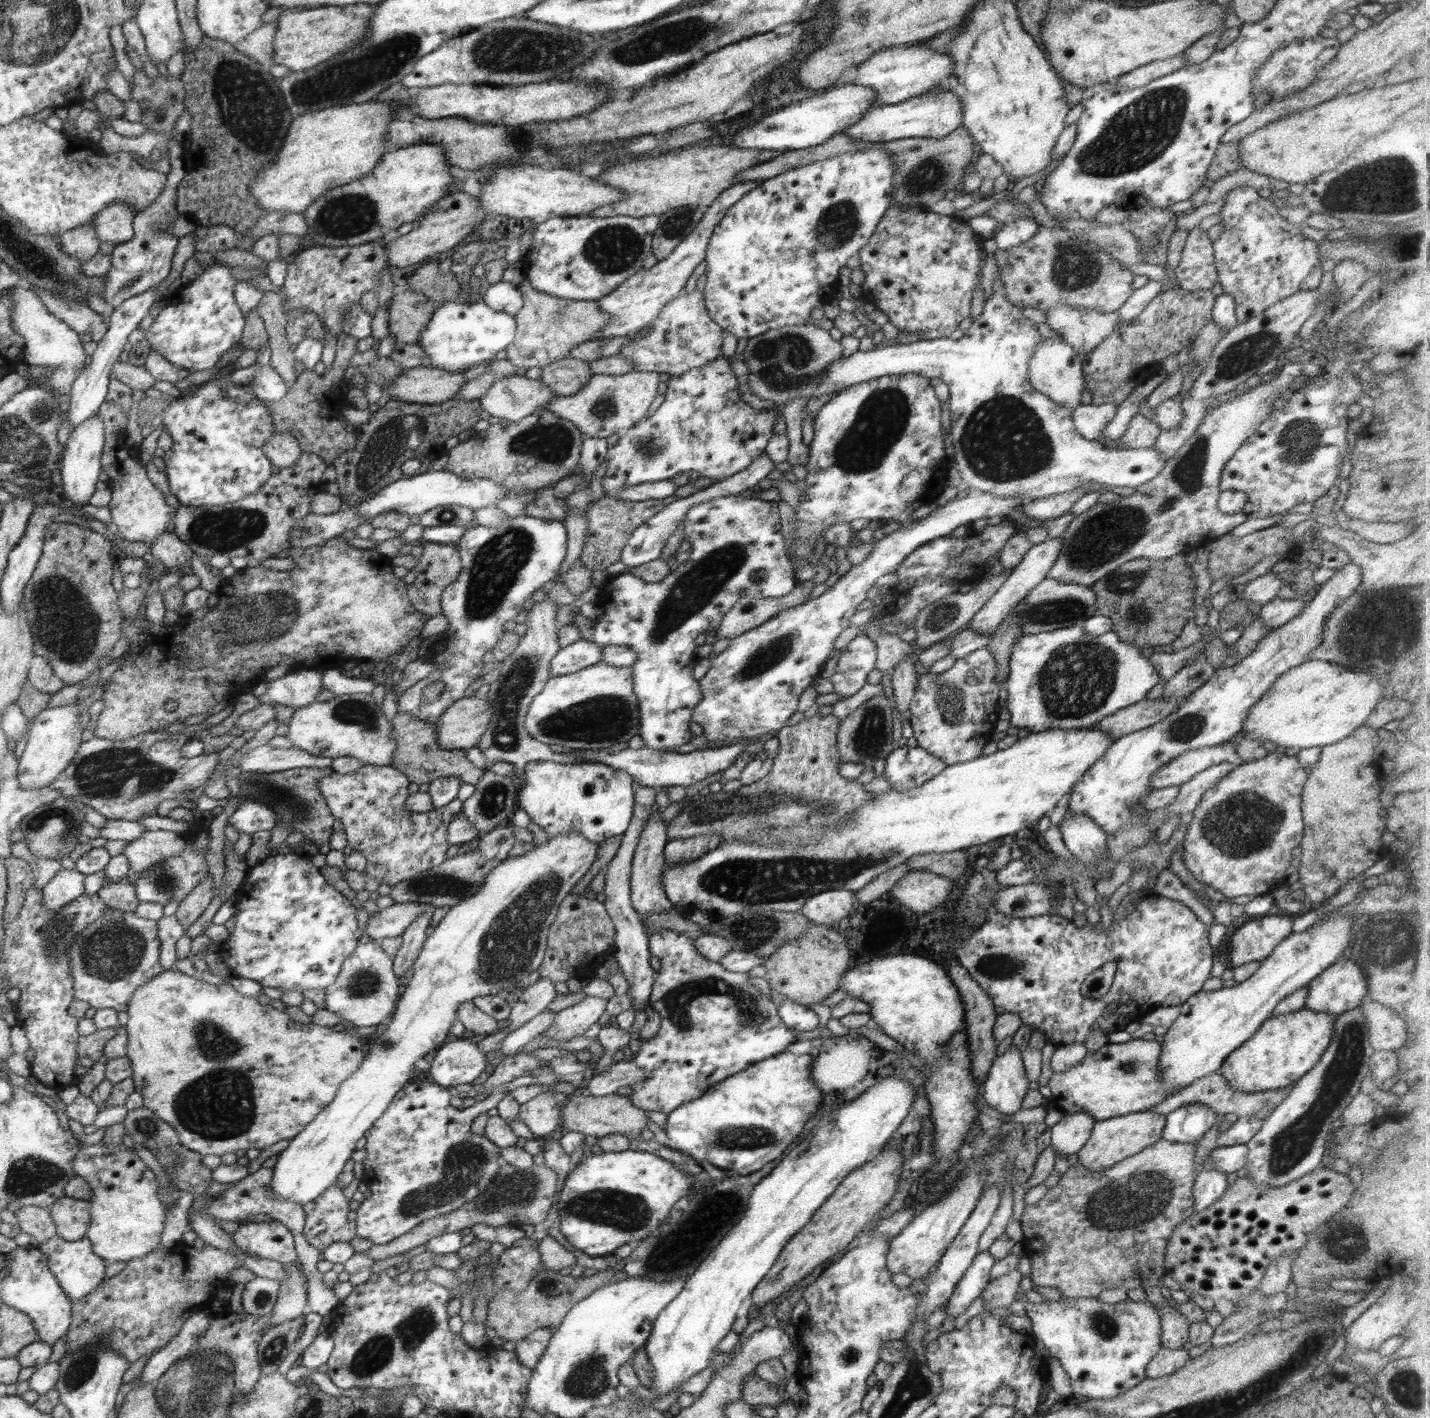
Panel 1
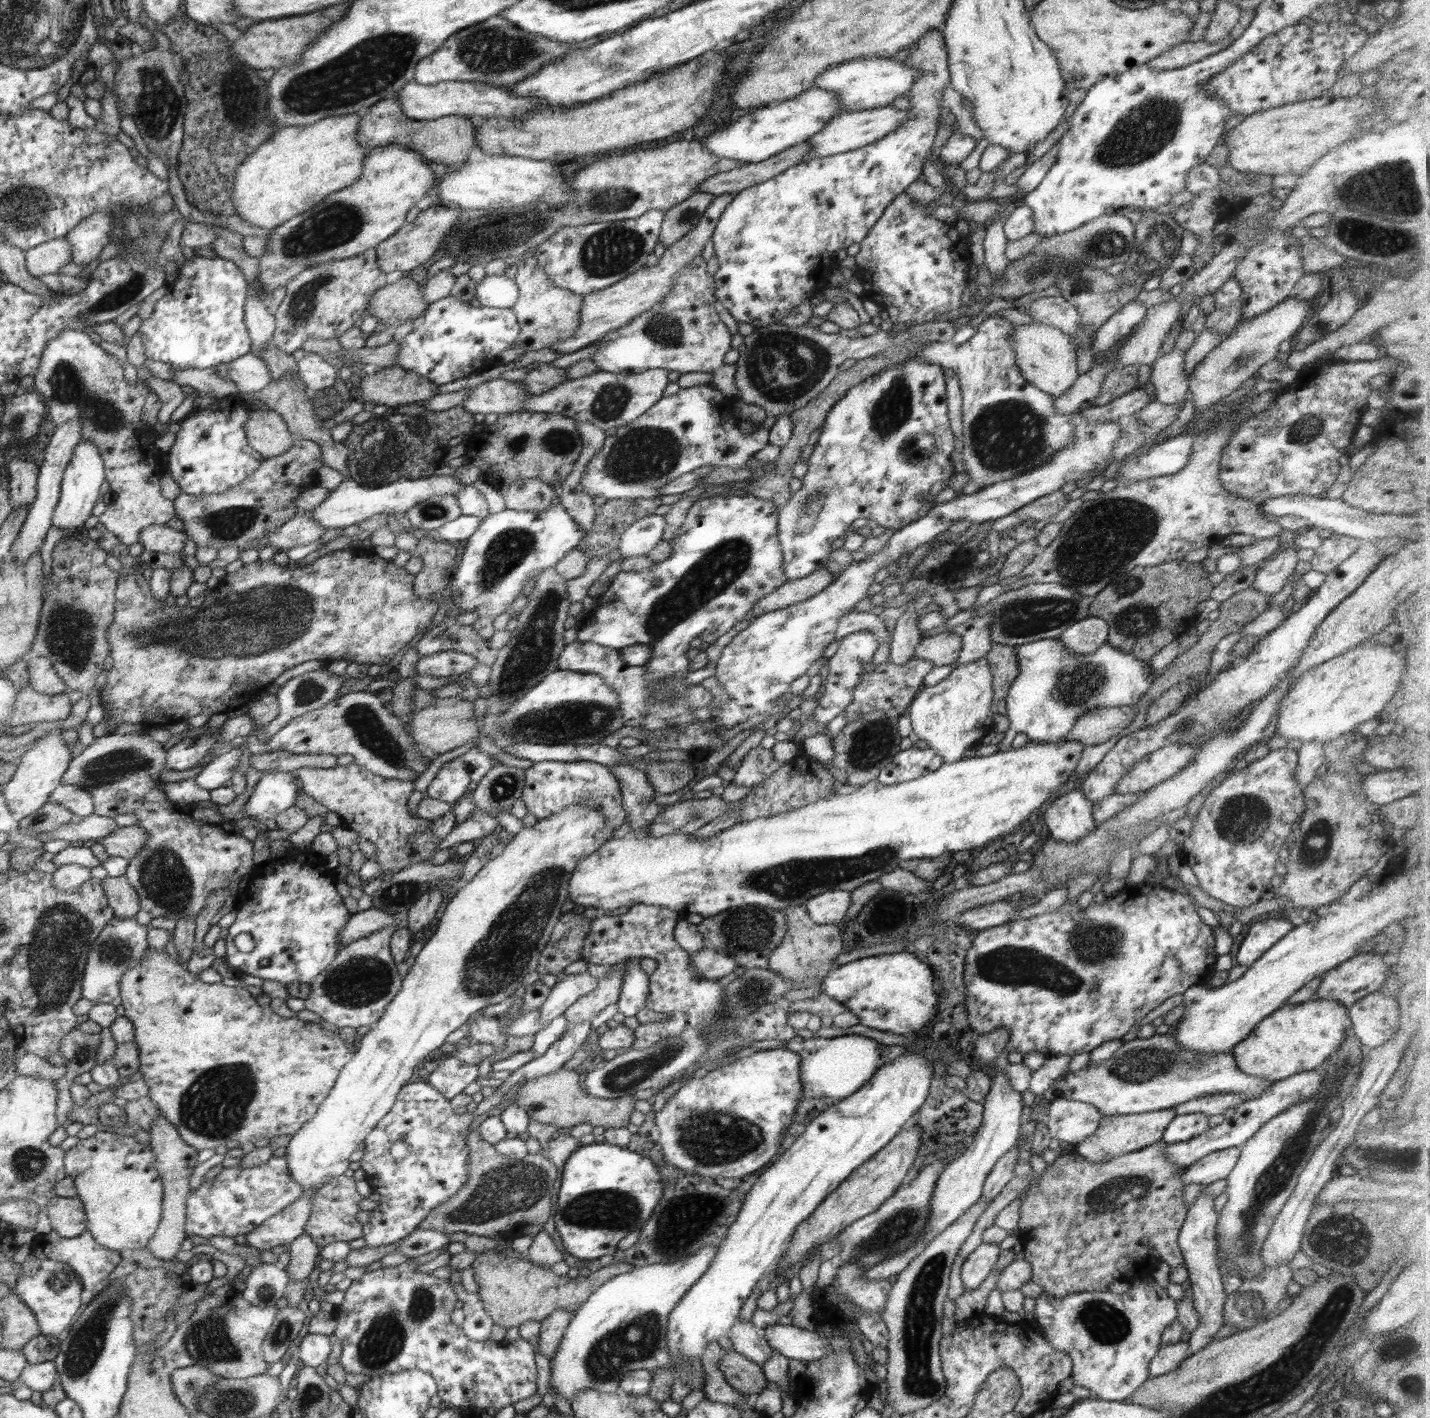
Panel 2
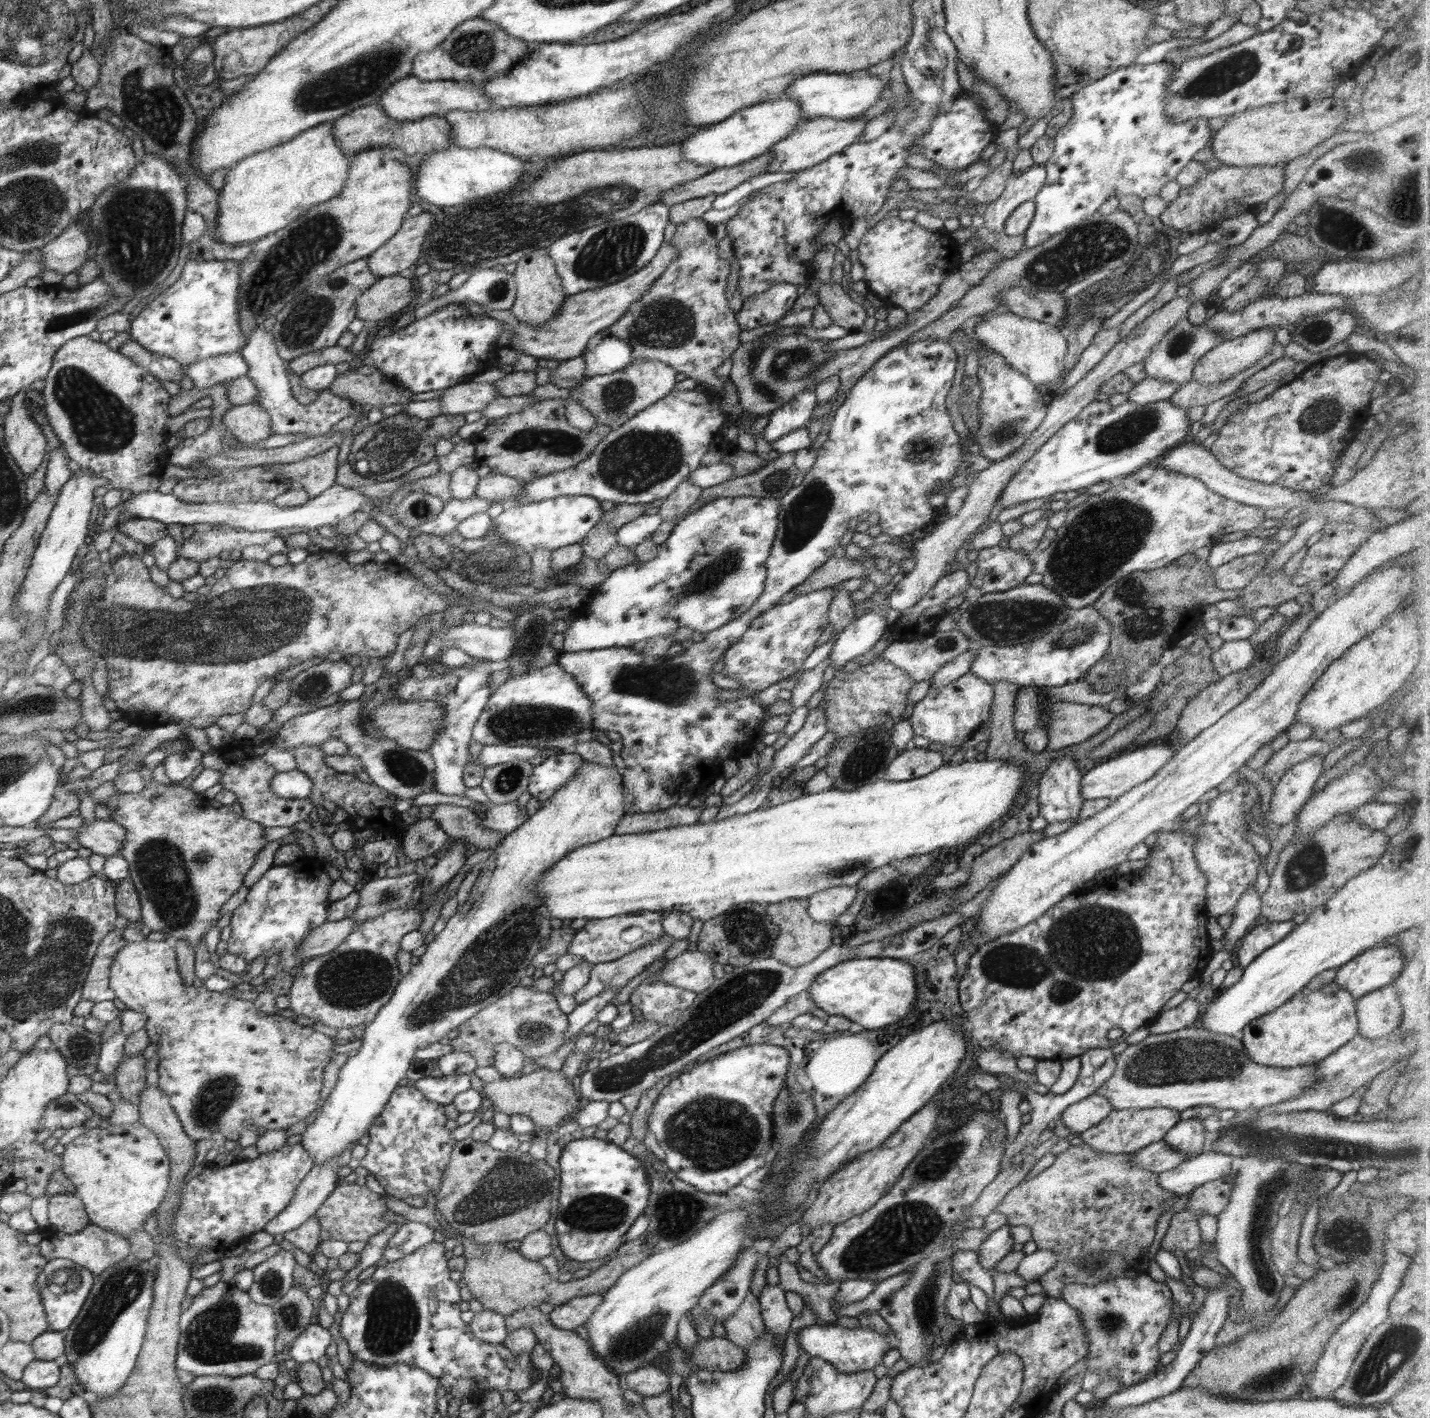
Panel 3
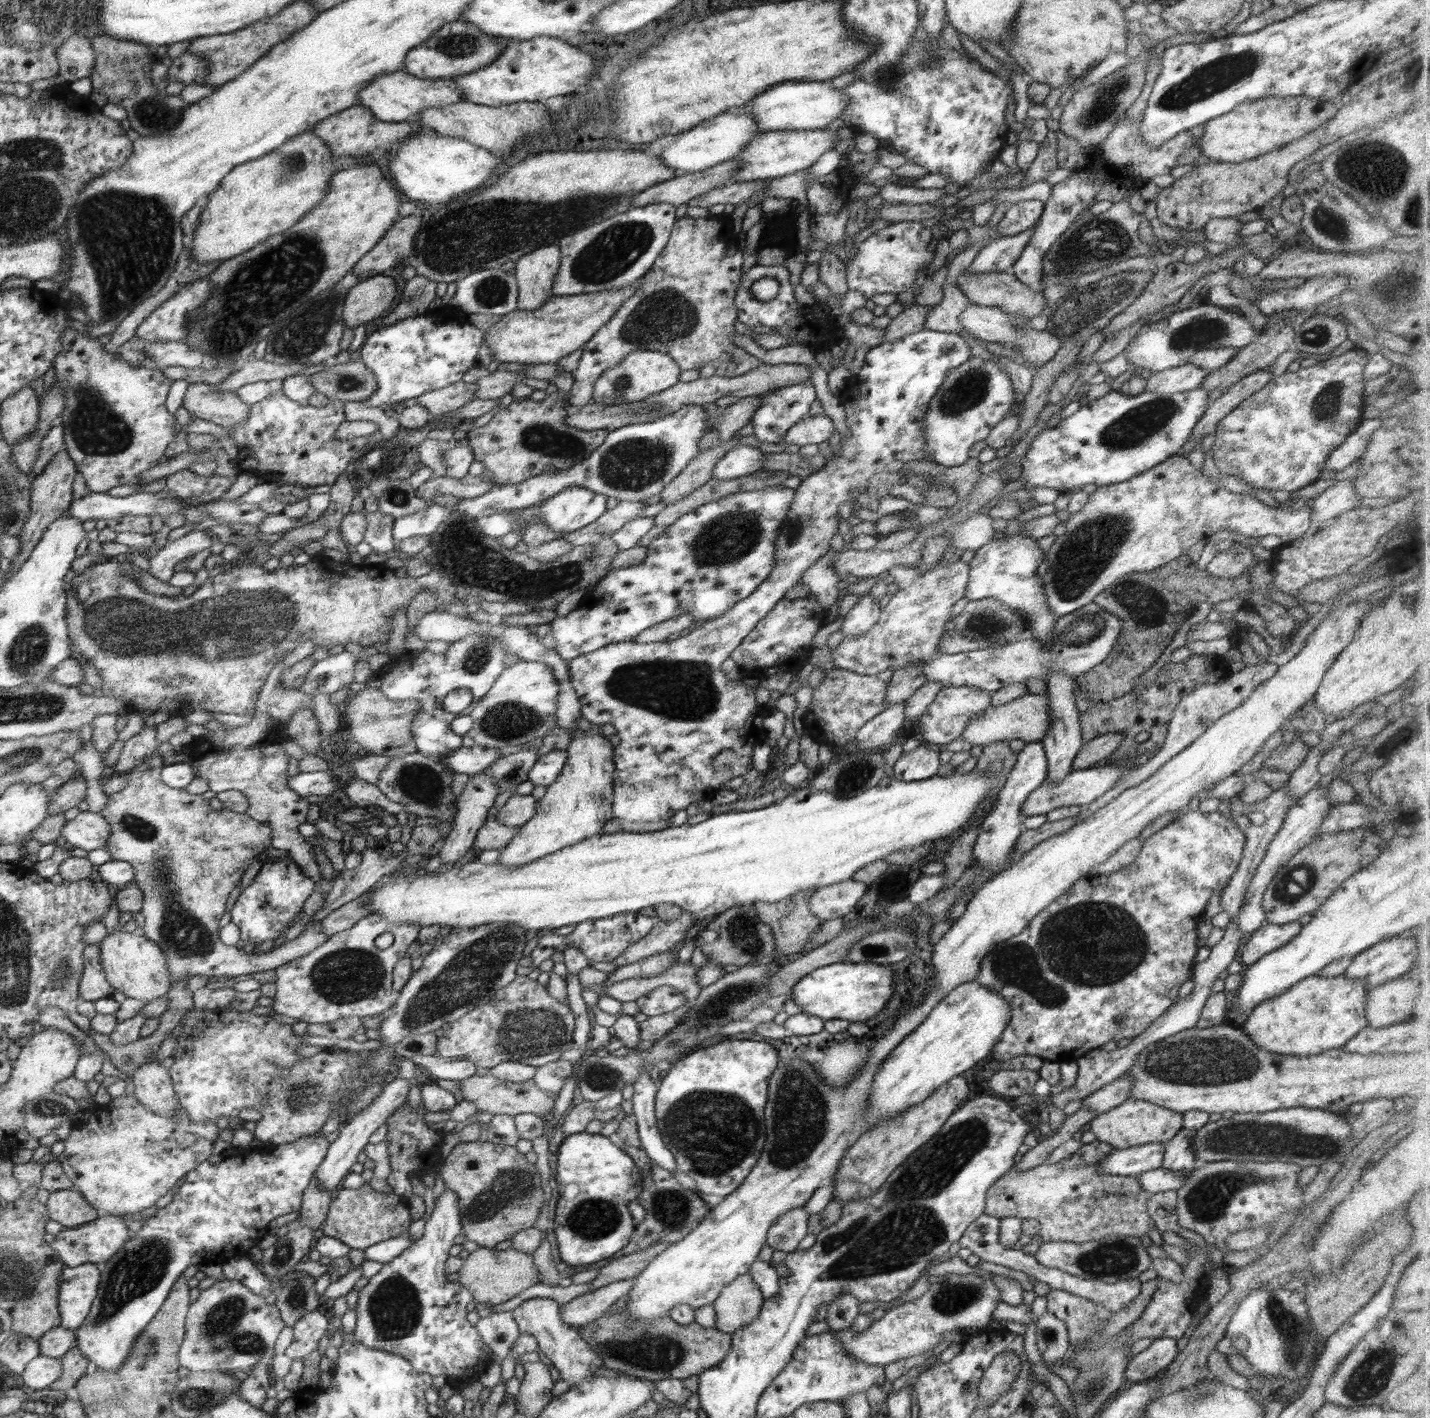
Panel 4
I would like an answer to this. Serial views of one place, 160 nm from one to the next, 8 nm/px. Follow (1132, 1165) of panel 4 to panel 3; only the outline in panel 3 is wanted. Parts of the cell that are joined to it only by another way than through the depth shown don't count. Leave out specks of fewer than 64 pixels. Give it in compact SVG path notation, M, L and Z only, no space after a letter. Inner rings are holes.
M1163 1140L1149 1144L1132 1154L1136 1166L1160 1174L1176 1168L1189 1158L1182 1151L1175 1151Z

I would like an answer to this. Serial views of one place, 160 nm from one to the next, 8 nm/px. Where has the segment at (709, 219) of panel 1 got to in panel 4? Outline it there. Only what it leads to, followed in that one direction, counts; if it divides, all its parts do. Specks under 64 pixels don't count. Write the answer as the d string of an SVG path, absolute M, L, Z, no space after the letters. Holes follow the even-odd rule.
M640 277L632 285L619 289L610 289L609 291L600 291L597 293L586 293L572 296L556 296L547 300L537 311L518 310L503 315L498 323L494 323L490 329L486 329L486 344L492 350L494 359L499 362L520 362L525 365L543 365L548 363L557 363L558 360L572 354L575 350L580 350L585 343L588 343L602 327L615 315L615 312L622 306L625 300L628 300L635 294L641 285Z

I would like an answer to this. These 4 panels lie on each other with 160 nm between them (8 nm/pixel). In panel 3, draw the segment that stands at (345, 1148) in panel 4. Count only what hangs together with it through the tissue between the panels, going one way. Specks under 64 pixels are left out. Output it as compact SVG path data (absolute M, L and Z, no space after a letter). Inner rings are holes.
M351 1149L343 1151L340 1156L335 1156L326 1164L318 1164L312 1168L309 1174L302 1179L289 1207L265 1228L270 1236L285 1235L317 1215L322 1204L333 1194L333 1190L340 1182L341 1178L337 1175L337 1168L348 1164L352 1158Z

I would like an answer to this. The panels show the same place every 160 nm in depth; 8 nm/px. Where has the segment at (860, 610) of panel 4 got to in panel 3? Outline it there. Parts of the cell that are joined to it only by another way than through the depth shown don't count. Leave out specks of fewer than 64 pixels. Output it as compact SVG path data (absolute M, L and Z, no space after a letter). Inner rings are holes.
M875 610L854 618L844 632L839 634L829 654L835 672L842 671L846 662L852 662L864 656L867 650L872 650L882 638L886 625L886 616L879 615Z

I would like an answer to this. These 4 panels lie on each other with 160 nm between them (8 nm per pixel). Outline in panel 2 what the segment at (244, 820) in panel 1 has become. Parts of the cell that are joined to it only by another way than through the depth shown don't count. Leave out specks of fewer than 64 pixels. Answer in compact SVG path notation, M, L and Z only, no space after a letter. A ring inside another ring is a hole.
M296 771L290 772L271 772L264 774L264 777L256 783L252 795L245 803L243 810L248 818L258 818L260 820L268 820L275 818L287 808L294 806L296 795L300 790L300 780L297 778Z

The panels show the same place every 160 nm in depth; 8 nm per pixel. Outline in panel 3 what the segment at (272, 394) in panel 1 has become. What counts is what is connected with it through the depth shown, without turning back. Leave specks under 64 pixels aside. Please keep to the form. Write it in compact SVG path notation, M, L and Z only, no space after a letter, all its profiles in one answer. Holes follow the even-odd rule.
M240 353L203 358L184 369L185 375L193 380L193 386L196 388L210 388L215 384L247 376L249 370L247 362Z

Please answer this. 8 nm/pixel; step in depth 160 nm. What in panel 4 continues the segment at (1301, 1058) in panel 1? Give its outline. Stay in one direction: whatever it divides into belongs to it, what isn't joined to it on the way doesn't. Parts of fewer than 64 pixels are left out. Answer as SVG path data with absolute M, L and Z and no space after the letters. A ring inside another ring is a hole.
M1344 975L1310 976L1280 996L1256 1006L1243 1023L1243 1030L1258 1048L1282 1055L1314 1056L1343 1048L1351 1038L1369 1026L1366 1019L1368 990L1366 980Z

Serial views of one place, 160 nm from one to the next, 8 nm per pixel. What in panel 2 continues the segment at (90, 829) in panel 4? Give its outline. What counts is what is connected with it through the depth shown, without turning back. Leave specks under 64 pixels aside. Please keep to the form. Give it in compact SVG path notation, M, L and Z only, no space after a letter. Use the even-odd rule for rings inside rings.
M140 825L119 827L101 843L110 857L122 857L132 860L144 847L149 839L149 832Z

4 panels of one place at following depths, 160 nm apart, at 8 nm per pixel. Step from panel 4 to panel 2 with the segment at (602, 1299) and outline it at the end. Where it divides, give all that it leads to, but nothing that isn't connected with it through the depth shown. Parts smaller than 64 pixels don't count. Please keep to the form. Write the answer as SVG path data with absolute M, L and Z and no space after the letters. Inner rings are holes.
M561 1308L554 1311L549 1317L541 1320L540 1346L535 1350L536 1352L540 1352L546 1358L550 1358L557 1349L559 1340L562 1338L574 1312L574 1310L564 1310Z

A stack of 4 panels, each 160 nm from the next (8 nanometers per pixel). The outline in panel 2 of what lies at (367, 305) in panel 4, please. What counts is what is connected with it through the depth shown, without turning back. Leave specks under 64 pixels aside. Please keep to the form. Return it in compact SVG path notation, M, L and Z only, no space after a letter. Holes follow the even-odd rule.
M395 276L392 282L374 292L368 310L389 327L405 323L408 318L417 320L419 316L425 317L430 305L422 291L420 284L410 277Z

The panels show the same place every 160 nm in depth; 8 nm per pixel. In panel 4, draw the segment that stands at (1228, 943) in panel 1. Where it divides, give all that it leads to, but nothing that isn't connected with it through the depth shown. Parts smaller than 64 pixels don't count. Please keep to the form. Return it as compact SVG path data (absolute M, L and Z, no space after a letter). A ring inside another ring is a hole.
M1299 921L1289 924L1264 924L1258 930L1250 935L1250 940L1242 946L1242 965L1244 967L1256 964L1262 956L1274 952L1278 948L1282 948L1284 944L1289 944L1290 940L1294 940L1303 926Z

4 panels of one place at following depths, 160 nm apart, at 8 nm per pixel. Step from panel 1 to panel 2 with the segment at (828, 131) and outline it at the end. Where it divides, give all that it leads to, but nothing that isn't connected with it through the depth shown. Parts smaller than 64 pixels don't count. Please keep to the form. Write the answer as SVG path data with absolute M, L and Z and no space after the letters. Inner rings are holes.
M814 86L800 96L770 103L756 108L756 112L752 114L740 116L734 124L730 124L730 128L722 128L714 132L702 144L719 157L745 163L759 163L796 144L807 142L811 136L818 134L830 120L840 113L840 104L836 100L835 92Z

